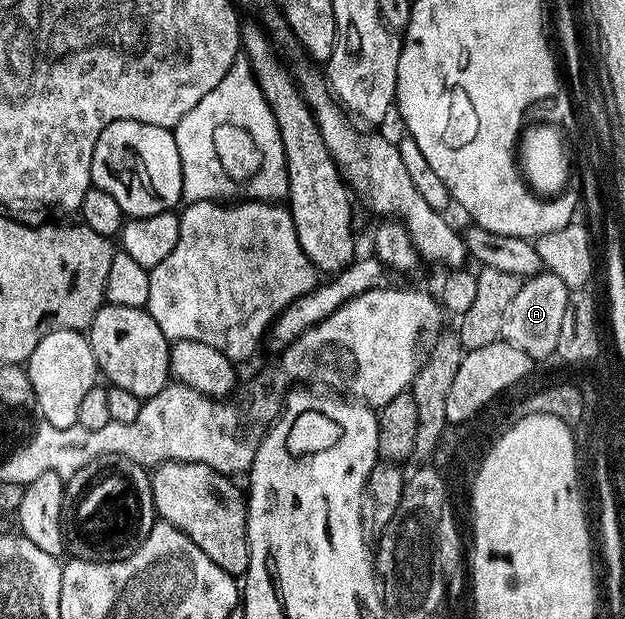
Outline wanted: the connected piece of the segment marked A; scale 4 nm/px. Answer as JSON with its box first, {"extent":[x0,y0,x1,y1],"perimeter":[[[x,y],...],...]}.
{"extent":[502,270,571,362],"perimeter":[[[545,270],[523,279],[516,299],[508,305],[508,311],[504,314],[502,339],[516,346],[516,350],[524,350],[531,361],[538,362],[548,359],[549,356],[553,357],[558,351],[560,326],[564,322],[564,310],[568,306],[570,293],[571,289],[566,288],[564,282],[556,278],[556,274]]]}

